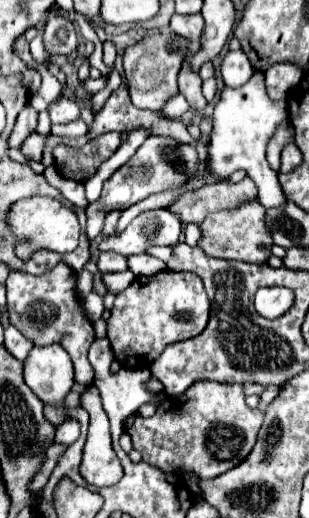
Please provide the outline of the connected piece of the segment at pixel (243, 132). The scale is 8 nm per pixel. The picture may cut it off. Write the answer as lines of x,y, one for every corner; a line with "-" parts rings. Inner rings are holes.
254,72
252,80
240,88
224,88
220,102
214,108
214,128
212,138
208,146
208,168
210,172
198,172
190,180
186,180
184,186
168,189
164,192
150,195
144,200
125,209
116,227
115,236
118,236
136,216
146,210
166,208
172,204
184,192
198,190
206,184
220,182
228,178
234,170
244,170
258,186
258,200
264,208
284,208
286,196
282,192
282,186
278,182
278,174
268,166
266,162
266,144
276,132
276,128
288,118
288,104
286,102
272,102
264,88
264,76
260,72

